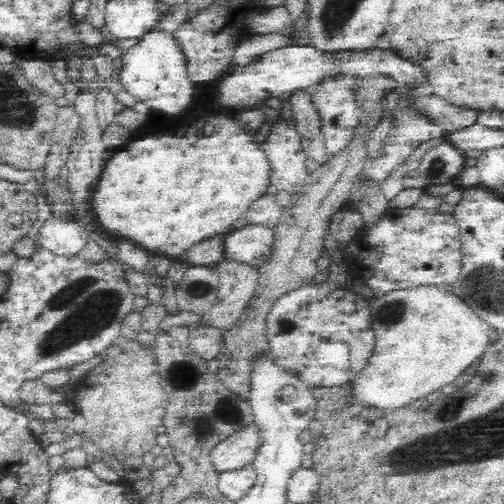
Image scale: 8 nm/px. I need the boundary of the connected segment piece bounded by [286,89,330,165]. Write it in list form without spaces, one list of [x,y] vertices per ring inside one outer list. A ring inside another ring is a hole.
[[[303,89],[293,91],[286,97],[289,102],[296,132],[300,135],[305,154],[318,165],[327,162],[330,155],[325,148],[324,136],[321,132],[320,115],[313,105],[310,95]]]

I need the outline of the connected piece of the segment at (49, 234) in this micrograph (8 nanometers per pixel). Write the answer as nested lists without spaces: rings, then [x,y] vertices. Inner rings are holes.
[[[52,217],[43,223],[37,237],[44,248],[65,257],[77,256],[89,240],[78,222],[66,222]]]

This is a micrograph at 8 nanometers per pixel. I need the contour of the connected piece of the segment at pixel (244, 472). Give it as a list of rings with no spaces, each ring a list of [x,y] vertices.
[[[251,463],[239,468],[218,474],[218,490],[232,502],[239,501],[256,482],[257,474]]]

